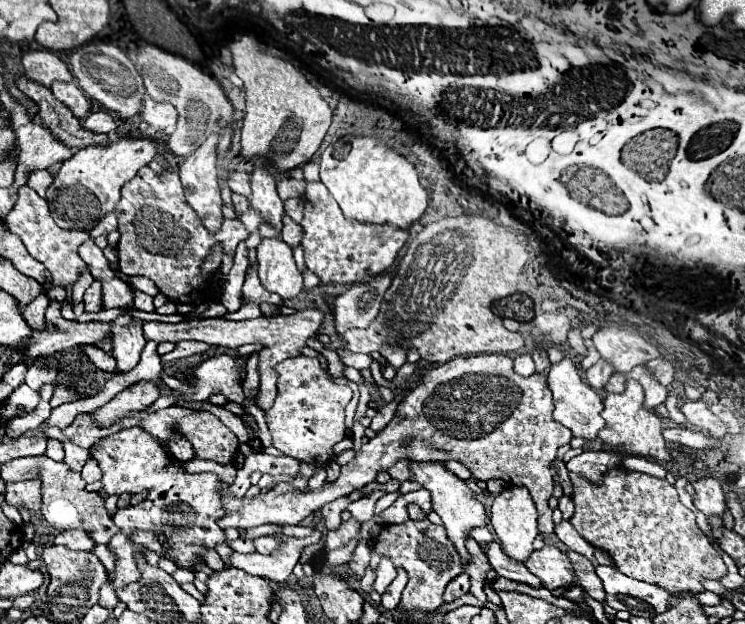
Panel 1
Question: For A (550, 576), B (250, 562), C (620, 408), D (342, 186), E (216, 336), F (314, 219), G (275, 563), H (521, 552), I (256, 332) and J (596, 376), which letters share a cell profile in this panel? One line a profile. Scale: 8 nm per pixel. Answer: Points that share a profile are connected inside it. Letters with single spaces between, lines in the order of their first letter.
A
B G
C
D
E I
F
H
J

